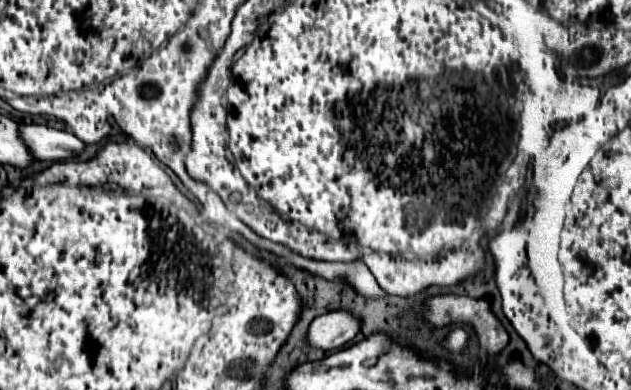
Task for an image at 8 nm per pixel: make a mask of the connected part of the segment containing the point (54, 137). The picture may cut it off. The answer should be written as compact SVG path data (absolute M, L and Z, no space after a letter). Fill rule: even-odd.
M22 124L20 134L38 160L68 160L72 156L82 154L86 148L86 144L68 130L54 130L38 124Z

